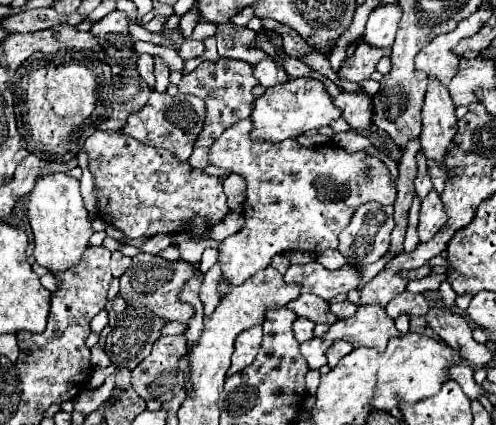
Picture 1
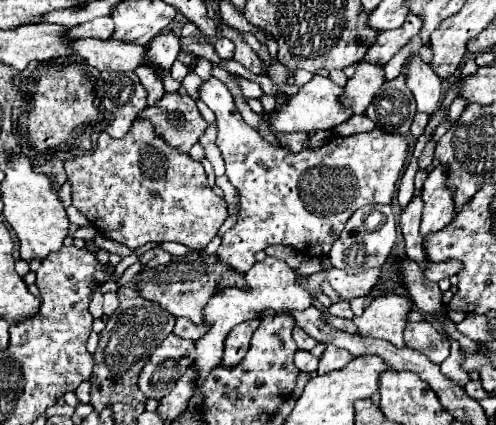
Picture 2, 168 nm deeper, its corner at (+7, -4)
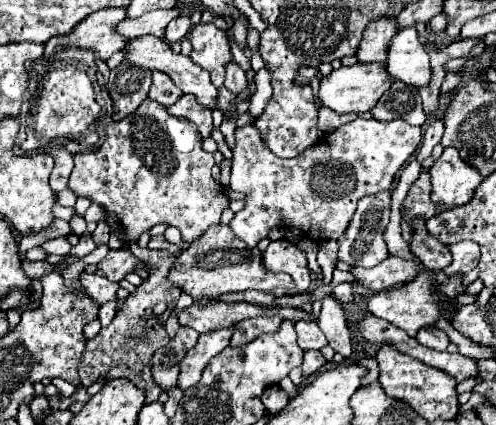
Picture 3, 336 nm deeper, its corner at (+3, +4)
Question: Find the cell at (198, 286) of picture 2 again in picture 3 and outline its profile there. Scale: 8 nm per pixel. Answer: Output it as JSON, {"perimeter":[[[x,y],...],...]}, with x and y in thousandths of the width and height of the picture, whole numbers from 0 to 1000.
{"perimeter":[[[440,527],[435,536],[419,536],[419,541],[423,546],[403,555],[403,565],[391,565],[383,584],[359,598],[339,649],[391,706],[423,701],[431,711],[444,692],[496,687],[496,682],[536,687],[536,692],[548,692],[552,701],[605,692],[597,687],[597,678],[589,678],[585,649],[573,649],[573,640],[565,645],[540,640],[528,621],[528,593],[520,584],[500,584],[488,565],[476,565],[476,555],[468,555],[464,546],[464,532]]]}

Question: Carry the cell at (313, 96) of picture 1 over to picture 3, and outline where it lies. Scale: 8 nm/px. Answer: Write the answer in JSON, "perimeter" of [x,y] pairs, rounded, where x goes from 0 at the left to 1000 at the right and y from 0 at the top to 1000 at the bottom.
{"perimeter":[[[714,151],[714,155],[690,155],[681,165],[669,165],[665,179],[657,179],[645,193],[645,212],[641,226],[649,235],[649,249],[669,254],[681,268],[730,268],[730,264],[746,264],[758,240],[766,235],[766,226],[790,202],[790,179],[782,179],[778,151]]]}

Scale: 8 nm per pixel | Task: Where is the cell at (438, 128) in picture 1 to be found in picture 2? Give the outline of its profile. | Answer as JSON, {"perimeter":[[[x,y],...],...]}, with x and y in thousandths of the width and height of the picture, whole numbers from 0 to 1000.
{"perimeter":[[[843,127],[823,141],[819,198],[835,221],[843,264],[871,273],[891,235],[891,193]]]}

